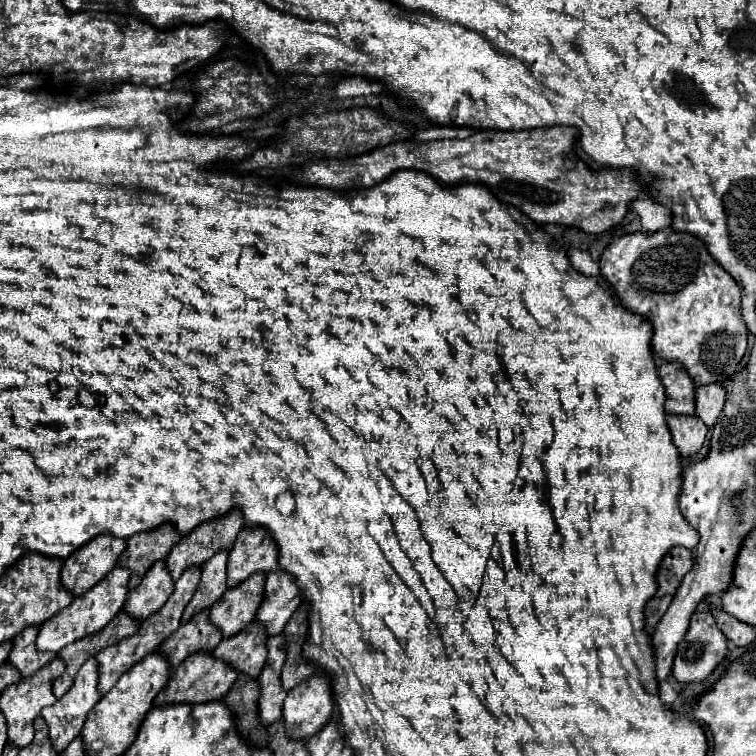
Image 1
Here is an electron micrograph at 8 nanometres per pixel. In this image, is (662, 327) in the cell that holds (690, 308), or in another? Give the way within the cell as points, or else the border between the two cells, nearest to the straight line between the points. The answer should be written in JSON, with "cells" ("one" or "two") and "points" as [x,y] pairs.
{"cells":"one","points":[[668,307]]}

